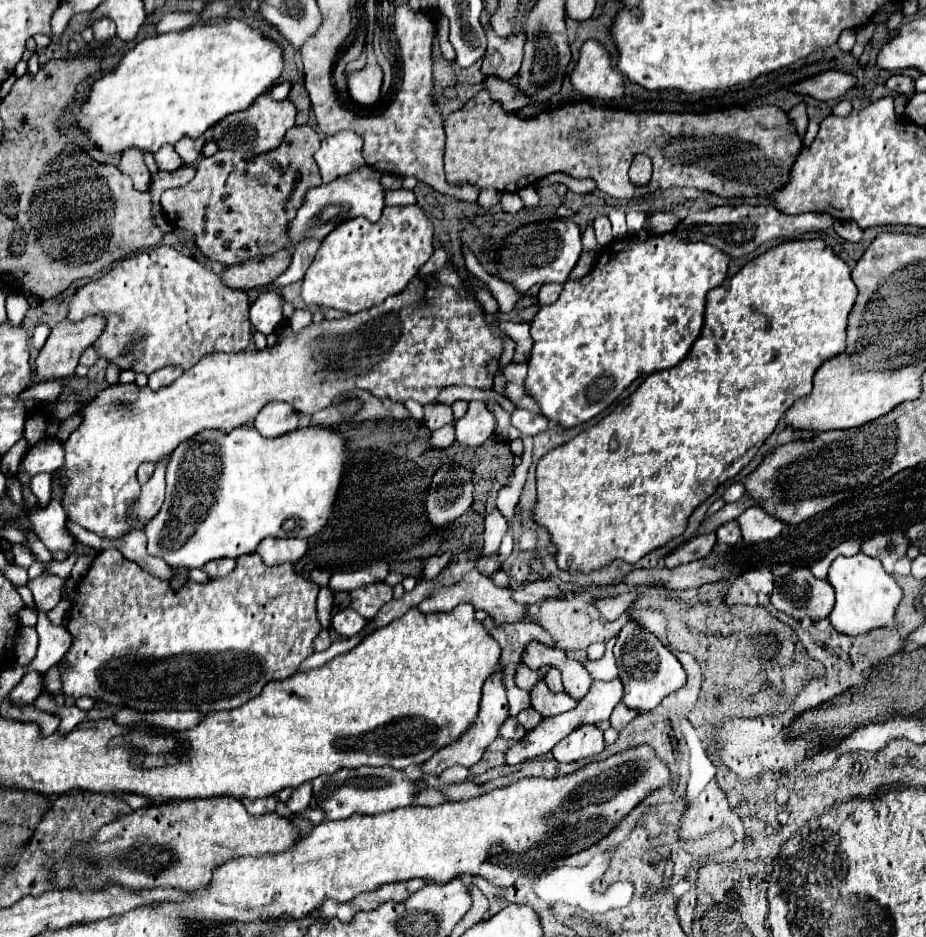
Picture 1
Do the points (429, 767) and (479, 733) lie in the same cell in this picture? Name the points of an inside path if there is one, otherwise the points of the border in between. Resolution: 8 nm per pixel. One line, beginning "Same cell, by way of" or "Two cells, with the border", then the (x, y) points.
Same cell, by way of (435, 760), (469, 751)

